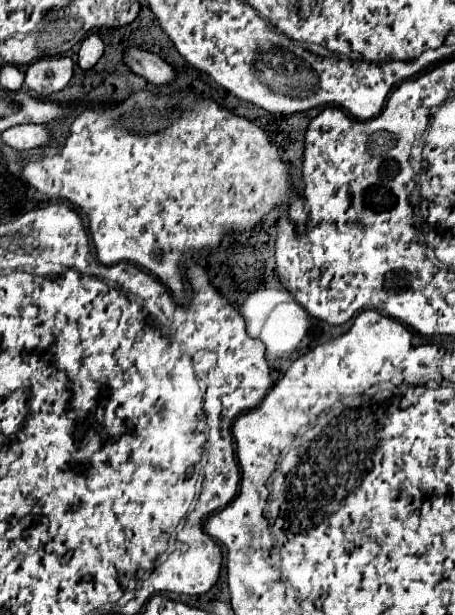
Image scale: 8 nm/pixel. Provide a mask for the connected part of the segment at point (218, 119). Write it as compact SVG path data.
M137 91L123 103L87 107L73 121L61 153L31 159L23 165L23 175L37 191L63 197L89 215L89 231L97 259L102 264L126 261L155 273L173 291L179 303L185 301L185 281L181 273L183 253L217 249L223 237L255 227L261 217L277 209L279 201L285 201L289 219L307 221L303 201L291 191L287 165L279 159L279 151L267 133L245 117L221 109L215 101L193 99L191 95L173 99Z

